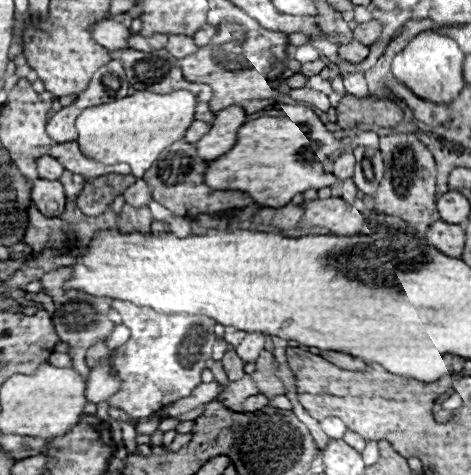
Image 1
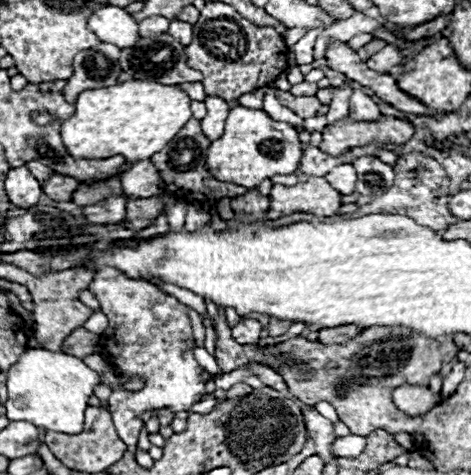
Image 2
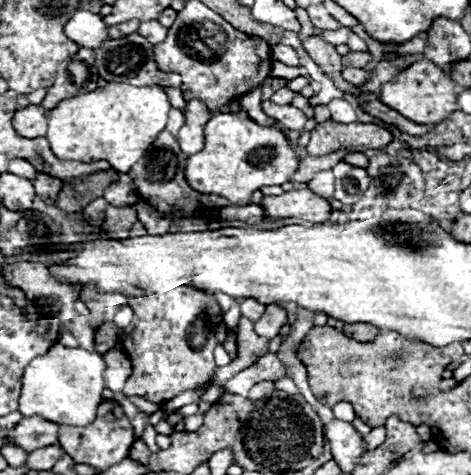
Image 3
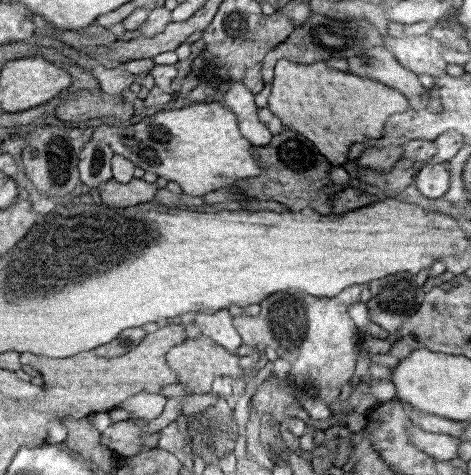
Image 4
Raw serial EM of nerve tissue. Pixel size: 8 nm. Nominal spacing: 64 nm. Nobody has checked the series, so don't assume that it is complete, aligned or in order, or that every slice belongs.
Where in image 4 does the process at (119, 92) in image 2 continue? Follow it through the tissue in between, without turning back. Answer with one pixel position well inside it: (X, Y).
(328, 108)

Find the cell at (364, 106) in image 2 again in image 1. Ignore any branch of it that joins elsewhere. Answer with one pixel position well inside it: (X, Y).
(356, 84)

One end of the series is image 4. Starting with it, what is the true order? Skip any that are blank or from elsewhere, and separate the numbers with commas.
4, 1, 3, 2

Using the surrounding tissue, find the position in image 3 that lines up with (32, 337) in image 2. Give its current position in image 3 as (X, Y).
(59, 332)

